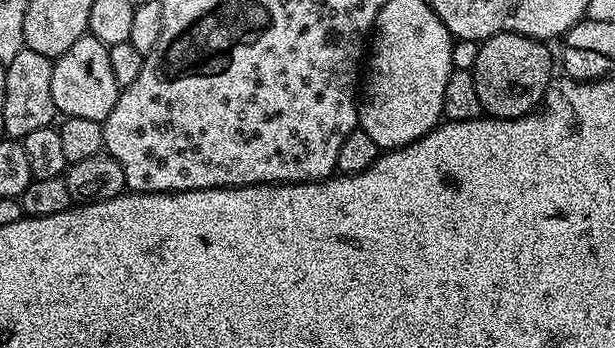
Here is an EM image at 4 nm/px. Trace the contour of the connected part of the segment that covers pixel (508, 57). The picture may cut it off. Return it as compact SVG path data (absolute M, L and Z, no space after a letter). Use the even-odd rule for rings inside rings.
M493 34L479 45L476 64L472 71L476 80L476 93L480 95L483 115L492 118L523 118L525 114L533 114L541 107L546 89L552 85L555 77L556 58L550 55L545 41L529 38L523 34Z

